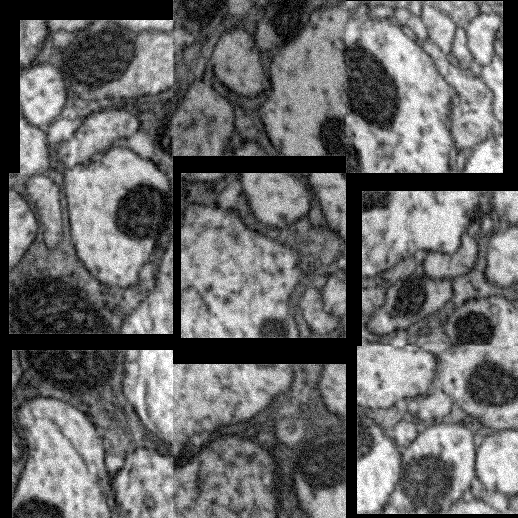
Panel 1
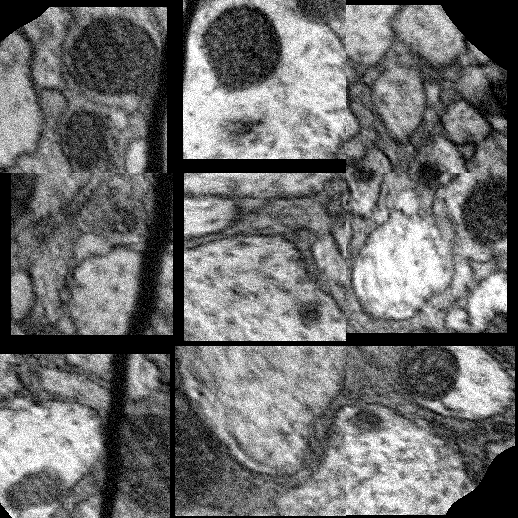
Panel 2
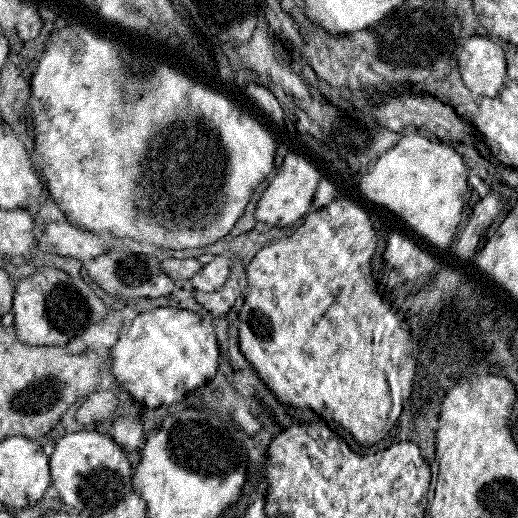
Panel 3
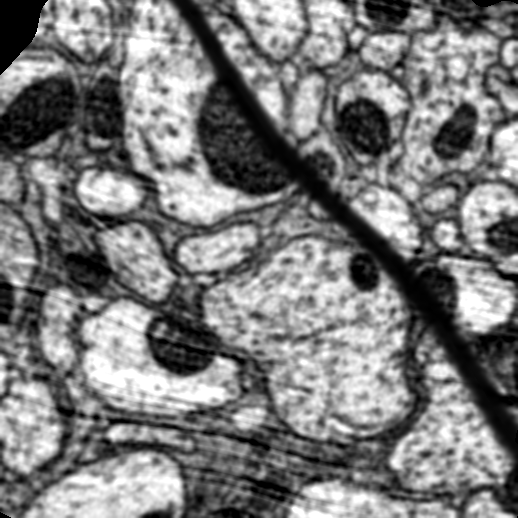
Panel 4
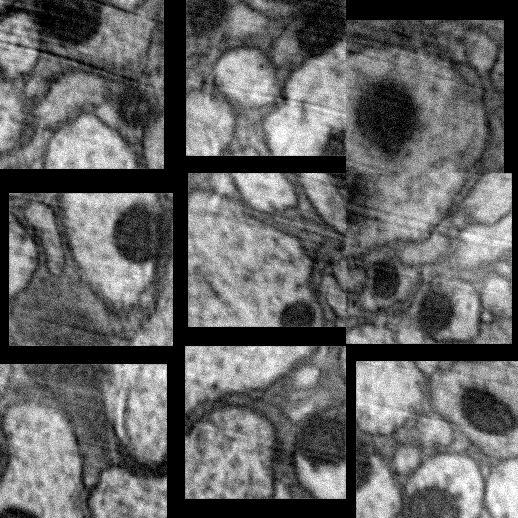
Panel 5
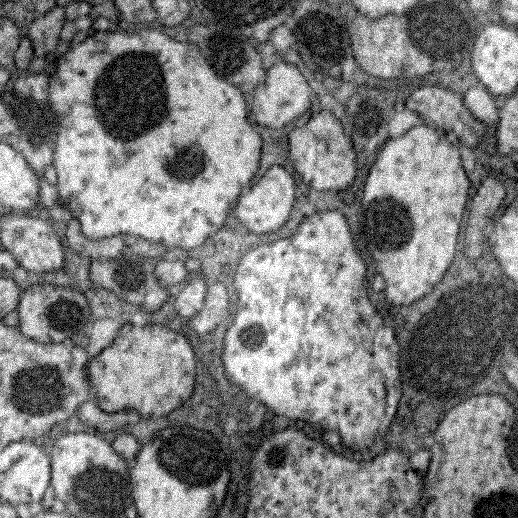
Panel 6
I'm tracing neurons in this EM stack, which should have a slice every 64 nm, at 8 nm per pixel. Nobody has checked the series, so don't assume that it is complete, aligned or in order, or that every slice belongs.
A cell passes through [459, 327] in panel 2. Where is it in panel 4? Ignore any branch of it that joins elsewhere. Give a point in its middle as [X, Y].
[447, 233]

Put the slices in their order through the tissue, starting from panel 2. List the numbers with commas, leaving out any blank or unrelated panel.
2, 6, 1, 5, 3, 4

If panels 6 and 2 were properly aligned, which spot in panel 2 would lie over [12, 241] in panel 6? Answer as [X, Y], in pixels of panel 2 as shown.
[412, 82]

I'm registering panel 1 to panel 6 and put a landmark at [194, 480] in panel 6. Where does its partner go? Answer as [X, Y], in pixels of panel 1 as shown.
[329, 484]

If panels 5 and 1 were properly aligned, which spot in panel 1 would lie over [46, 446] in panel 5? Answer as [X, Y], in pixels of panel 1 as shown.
[64, 434]

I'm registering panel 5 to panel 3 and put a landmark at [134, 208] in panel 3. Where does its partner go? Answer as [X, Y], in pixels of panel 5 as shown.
[379, 217]

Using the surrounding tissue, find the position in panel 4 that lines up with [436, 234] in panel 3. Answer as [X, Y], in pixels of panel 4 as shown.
[152, 397]

